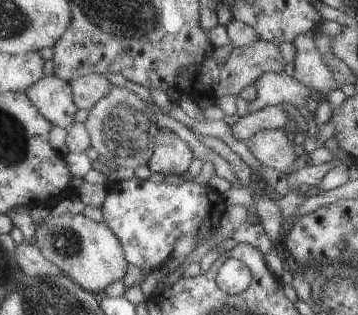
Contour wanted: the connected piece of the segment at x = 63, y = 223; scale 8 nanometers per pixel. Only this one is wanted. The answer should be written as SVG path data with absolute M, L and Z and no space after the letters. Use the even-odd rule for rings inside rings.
M63 213L59 216L47 215L35 225L33 244L49 262L79 285L86 292L100 296L109 283L122 279L127 261L117 237L104 225L82 214Z

